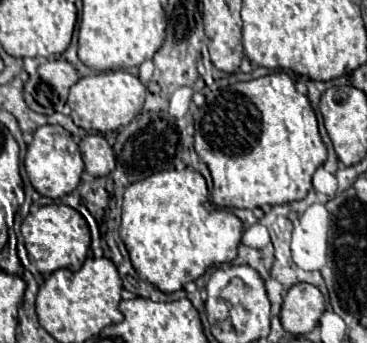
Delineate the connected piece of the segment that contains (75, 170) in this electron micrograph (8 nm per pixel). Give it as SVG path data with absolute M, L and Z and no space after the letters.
M42 125L40 129L36 129L34 141L28 145L24 169L28 173L32 187L40 195L60 199L78 187L80 175L84 171L84 163L78 145L74 143L72 135L66 129L62 129L60 125Z

